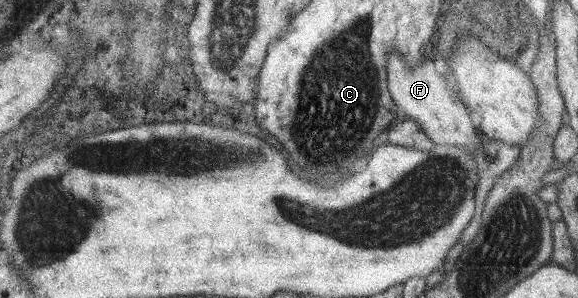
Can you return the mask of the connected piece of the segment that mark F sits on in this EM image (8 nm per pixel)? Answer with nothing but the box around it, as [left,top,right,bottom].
[386,50,483,155]

